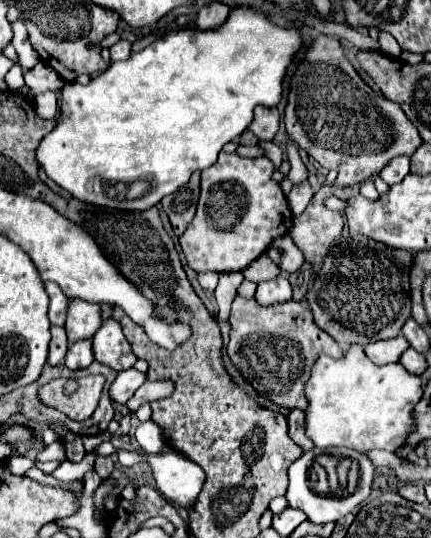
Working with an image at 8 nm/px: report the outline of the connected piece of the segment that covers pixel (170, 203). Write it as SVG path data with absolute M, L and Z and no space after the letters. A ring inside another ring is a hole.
M196 171L184 187L180 187L172 195L166 195L160 201L162 209L166 211L166 215L172 223L176 237L180 237L186 231L186 227L190 225L190 221L194 219L198 195L200 195L200 171Z

